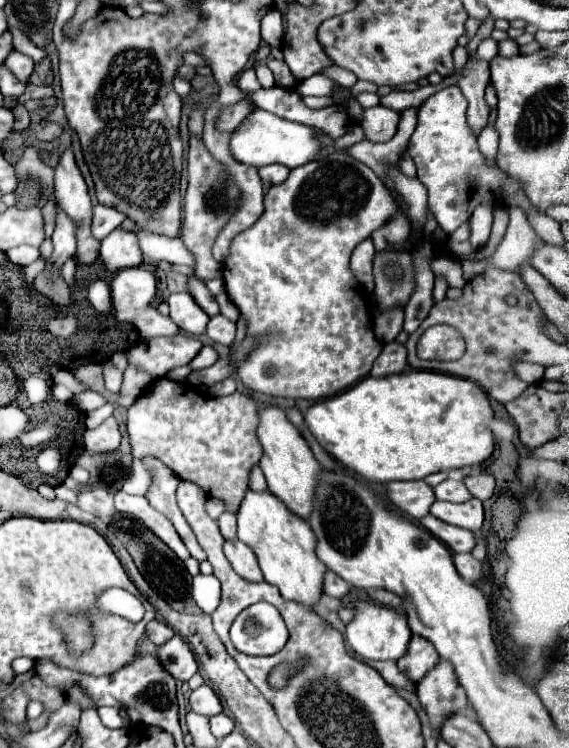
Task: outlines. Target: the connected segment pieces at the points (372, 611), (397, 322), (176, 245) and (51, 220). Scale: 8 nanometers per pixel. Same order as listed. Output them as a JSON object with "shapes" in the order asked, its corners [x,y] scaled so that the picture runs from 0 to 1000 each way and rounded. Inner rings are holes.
{"shapes":[[[[631,805],[624,813],[624,826],[610,834],[610,858],[617,866],[641,882],[691,882],[698,885],[701,880],[712,877],[719,856],[722,856],[722,842],[715,837],[715,829],[698,818],[680,810],[659,810],[656,805]]],[[[691,412],[680,417],[666,417],[666,422],[656,430],[656,444],[666,452],[666,457],[684,460],[698,452],[698,447],[708,439],[708,414]]],[[[221,291],[213,302],[244,316],[248,337],[262,350],[301,350],[301,353],[322,353],[322,356],[343,358],[343,342],[329,334],[318,318],[301,321],[293,316],[251,310],[227,291]]],[[[83,270],[72,281],[76,281],[76,291],[79,291],[79,313],[90,316],[93,313],[93,305],[97,305],[97,286],[100,286],[97,273]]]]}

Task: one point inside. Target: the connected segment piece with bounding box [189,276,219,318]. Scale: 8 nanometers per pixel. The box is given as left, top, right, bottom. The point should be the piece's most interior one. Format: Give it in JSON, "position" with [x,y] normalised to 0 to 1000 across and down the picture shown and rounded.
{"position":[350,389]}

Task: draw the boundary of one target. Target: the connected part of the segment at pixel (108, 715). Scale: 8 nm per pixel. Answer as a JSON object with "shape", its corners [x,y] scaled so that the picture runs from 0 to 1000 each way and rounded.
{"shape":[[[174,947],[174,960],[178,965],[188,971],[188,973],[213,973],[216,971],[216,963],[209,957],[209,949],[202,947]]]}

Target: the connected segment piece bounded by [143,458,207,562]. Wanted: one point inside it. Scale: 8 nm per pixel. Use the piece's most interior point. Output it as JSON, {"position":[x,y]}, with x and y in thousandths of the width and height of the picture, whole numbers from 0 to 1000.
{"position":[283,660]}

